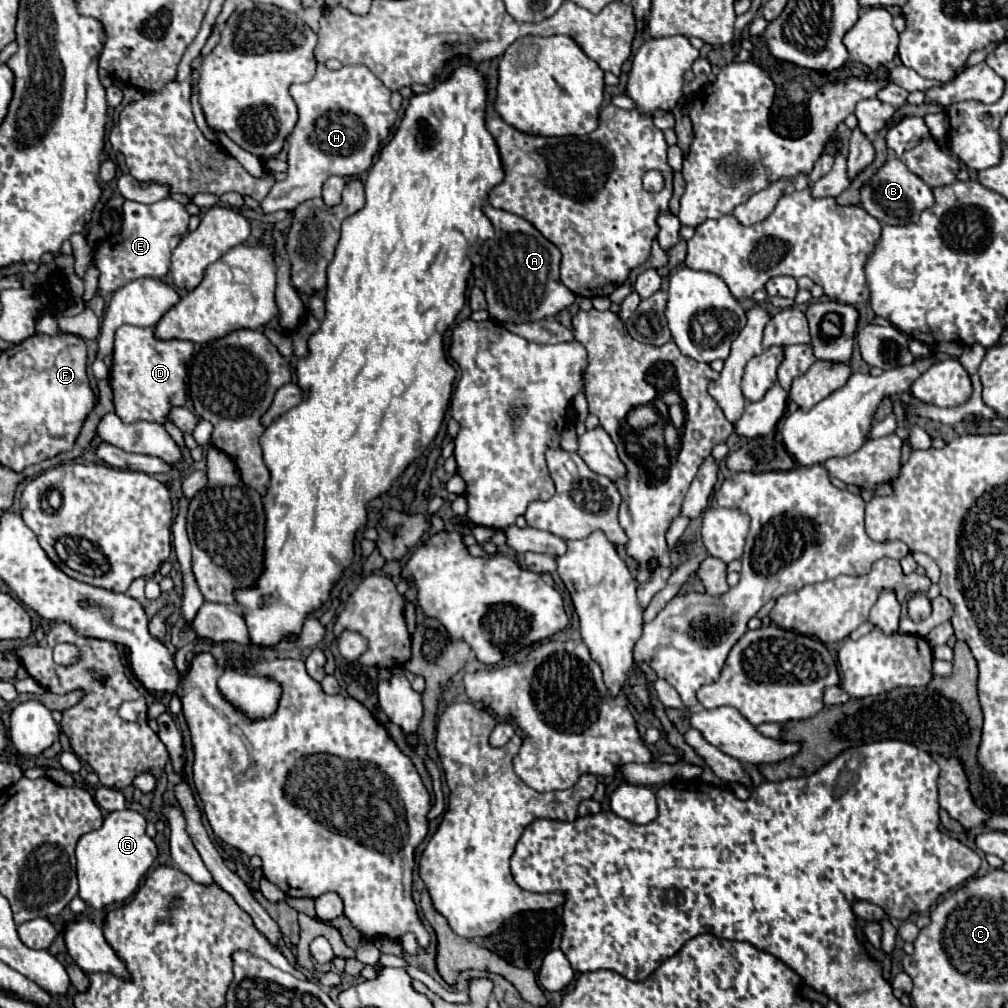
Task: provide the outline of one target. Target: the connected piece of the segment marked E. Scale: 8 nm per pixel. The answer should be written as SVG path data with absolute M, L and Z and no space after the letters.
M172 198L154 202L154 204L140 204L140 202L126 200L122 230L110 236L108 240L100 242L94 252L92 262L100 272L98 294L108 296L116 288L140 276L148 276L156 280L166 278L170 268L170 252L180 244L180 240L188 232L188 220L190 220L190 214L186 212L186 208Z

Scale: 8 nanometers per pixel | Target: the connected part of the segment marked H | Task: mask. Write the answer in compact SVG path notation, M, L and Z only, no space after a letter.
M318 64L316 74L310 82L290 86L290 96L298 106L300 118L296 122L296 128L288 136L290 152L286 178L282 182L276 182L262 202L262 210L266 214L278 210L294 210L304 200L318 198L322 194L322 184L328 176L336 174L342 178L350 178L368 170L374 160L374 154L390 136L390 130L398 118L398 114L390 106L390 90L366 66L342 66L340 70L328 70L324 64Z

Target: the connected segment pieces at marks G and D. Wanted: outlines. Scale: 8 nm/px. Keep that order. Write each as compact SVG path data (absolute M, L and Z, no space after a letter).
M120 810L120 812L110 812L104 818L104 824L100 830L88 832L78 840L76 846L76 860L78 860L78 896L92 908L102 910L112 904L124 904L140 886L140 880L156 860L156 844L154 840L146 834L146 818L134 810Z
M120 326L114 334L114 362L110 384L114 390L116 414L124 422L150 420L164 424L172 406L184 406L186 402L186 368L192 358L194 344L188 340L160 340L152 328Z

